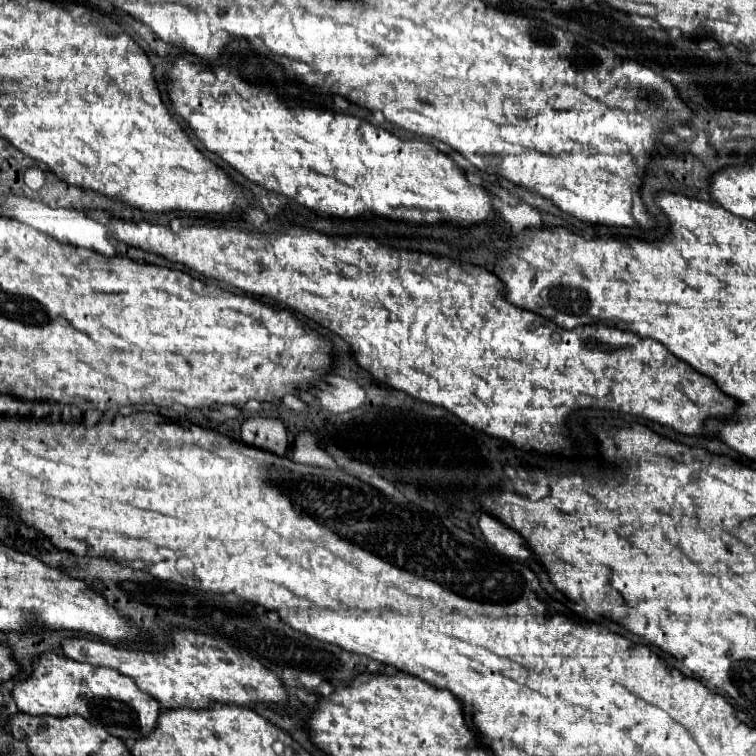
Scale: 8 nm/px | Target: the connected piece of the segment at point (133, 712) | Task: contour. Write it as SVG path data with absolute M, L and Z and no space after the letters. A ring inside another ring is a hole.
M47 653L35 663L33 675L15 685L13 699L19 711L27 715L81 715L89 723L101 725L107 733L119 737L127 745L149 737L157 729L157 719L163 711L161 705L149 697L149 693L141 691L131 677L125 677L115 669L77 663L57 653Z

